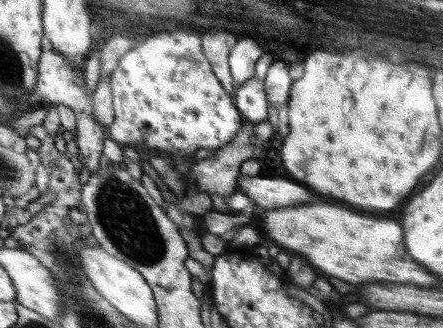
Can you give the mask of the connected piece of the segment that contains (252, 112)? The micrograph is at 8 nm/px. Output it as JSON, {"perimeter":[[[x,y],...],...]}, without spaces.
{"perimeter":[[[257,76],[249,78],[244,84],[237,87],[236,95],[233,97],[241,116],[250,122],[261,123],[268,119],[267,94],[265,84]]]}

